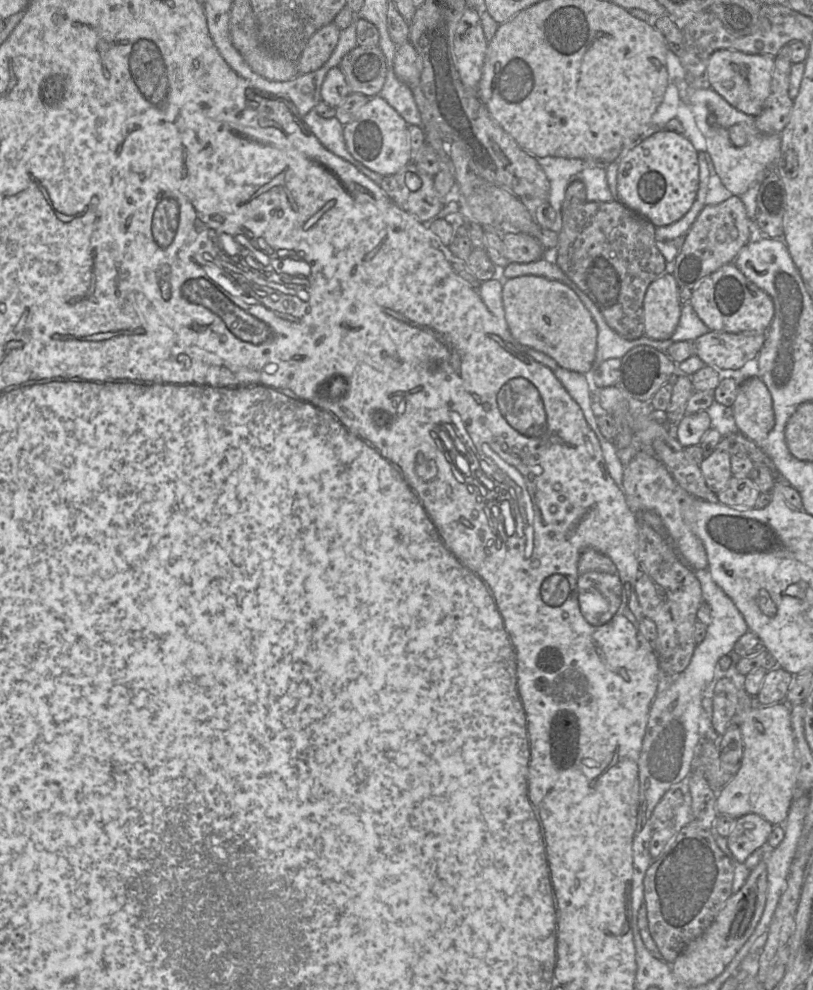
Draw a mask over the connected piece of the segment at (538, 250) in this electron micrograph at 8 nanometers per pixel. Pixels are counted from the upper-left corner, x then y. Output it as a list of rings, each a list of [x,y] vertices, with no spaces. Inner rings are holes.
[[[500,233],[506,257],[513,263],[529,263],[544,257],[546,249],[538,239],[523,233]]]

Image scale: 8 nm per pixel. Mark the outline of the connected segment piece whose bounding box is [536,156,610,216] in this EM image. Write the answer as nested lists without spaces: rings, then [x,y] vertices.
[[[554,156],[536,157],[536,159],[550,181],[550,193],[547,201],[556,212],[556,216],[561,212],[566,189],[575,180],[576,174],[587,168],[599,167],[606,169],[610,164],[600,160]]]

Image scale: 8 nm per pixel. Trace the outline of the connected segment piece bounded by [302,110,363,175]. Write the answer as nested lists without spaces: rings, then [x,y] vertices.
[[[314,110],[302,117],[302,121],[318,141],[332,154],[351,164],[360,174],[359,161],[349,153],[343,135],[344,125],[336,118],[322,118]]]

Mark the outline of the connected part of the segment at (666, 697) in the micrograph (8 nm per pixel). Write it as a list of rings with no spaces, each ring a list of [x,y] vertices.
[[[691,569],[700,583],[703,602],[711,608],[712,622],[707,626],[704,640],[697,644],[688,666],[684,671],[672,677],[667,688],[657,692],[650,706],[638,759],[639,806],[632,839],[634,877],[639,878],[646,875],[647,870],[655,860],[649,853],[653,809],[673,785],[683,781],[692,772],[694,751],[700,739],[701,701],[707,687],[714,680],[717,662],[721,657],[733,653],[735,643],[749,631],[738,609],[732,600],[717,586],[709,571],[707,569]]]

